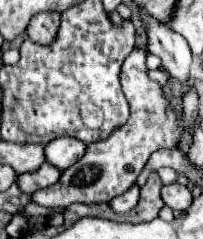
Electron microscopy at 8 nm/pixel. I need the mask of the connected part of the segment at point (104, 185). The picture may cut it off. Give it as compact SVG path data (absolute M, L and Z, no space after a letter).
M133 49L133 53L123 61L121 67L123 93L131 105L129 121L113 131L113 135L109 135L107 139L91 143L85 155L67 171L63 171L61 179L53 187L41 189L31 197L35 203L43 207L69 207L71 203L107 203L135 185L149 155L155 149L175 147L181 141L181 135L185 131L183 121L177 119L175 111L169 107L163 89L147 77L145 57L147 49Z

